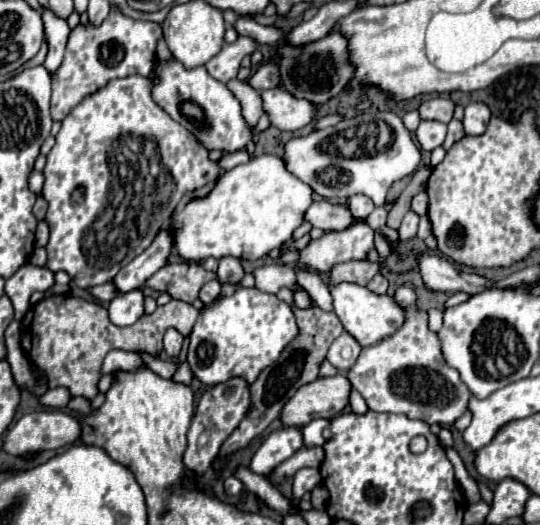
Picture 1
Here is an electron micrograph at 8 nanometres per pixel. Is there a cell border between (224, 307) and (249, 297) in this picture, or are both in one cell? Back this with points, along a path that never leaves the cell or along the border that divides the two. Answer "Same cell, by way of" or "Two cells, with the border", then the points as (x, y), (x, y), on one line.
Same cell, by way of (237, 312), (244, 301)

